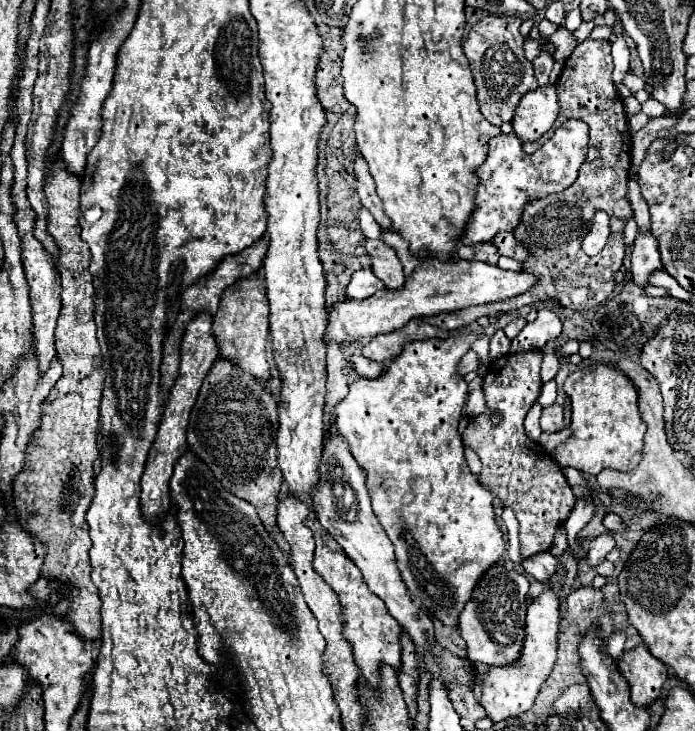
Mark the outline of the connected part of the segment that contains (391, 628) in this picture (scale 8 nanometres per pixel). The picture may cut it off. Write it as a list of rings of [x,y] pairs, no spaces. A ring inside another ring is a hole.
[[[316,513],[308,515],[306,525],[314,531],[314,541],[316,541],[314,571],[322,575],[322,579],[340,595],[340,603],[344,609],[344,625],[346,625],[344,637],[354,647],[356,665],[362,669],[362,675],[368,681],[368,685],[380,685],[382,665],[390,665],[396,669],[396,673],[400,673],[400,657],[402,657],[400,637],[404,631],[400,623],[388,613],[384,601],[380,601],[380,597],[376,597],[368,589],[368,585],[364,585],[364,579],[360,577],[360,569],[356,569],[356,565],[348,561],[348,557],[344,557],[340,545],[336,545],[332,535],[324,531],[320,521],[316,521]]]

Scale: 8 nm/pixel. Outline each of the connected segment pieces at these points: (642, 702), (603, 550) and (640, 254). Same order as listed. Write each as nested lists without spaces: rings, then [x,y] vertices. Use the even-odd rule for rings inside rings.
[[[644,645],[624,651],[618,667],[630,685],[632,703],[636,707],[650,707],[662,695],[668,669],[660,659],[650,655]]]
[[[610,531],[594,537],[594,539],[590,541],[590,549],[588,549],[588,557],[586,557],[588,563],[596,567],[600,561],[606,559],[606,555],[608,555],[614,547],[616,547],[616,541],[614,541],[614,535],[612,535]]]
[[[638,229],[630,259],[632,259],[632,277],[640,287],[648,285],[648,275],[654,269],[662,269],[656,237],[652,237],[650,231],[640,231]]]

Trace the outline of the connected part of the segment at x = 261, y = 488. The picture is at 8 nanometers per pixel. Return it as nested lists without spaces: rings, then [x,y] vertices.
[[[216,359],[190,413],[188,447],[210,467],[224,489],[256,507],[262,525],[270,531],[282,553],[290,557],[288,543],[276,525],[278,495],[282,489],[282,473],[276,465],[276,425],[276,399],[252,375],[226,359]]]

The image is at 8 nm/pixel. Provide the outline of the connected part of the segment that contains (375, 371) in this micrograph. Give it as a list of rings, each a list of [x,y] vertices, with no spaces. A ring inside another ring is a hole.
[[[352,355],[350,363],[360,377],[378,377],[384,369],[384,363],[376,363],[372,359],[366,359],[364,355]]]

